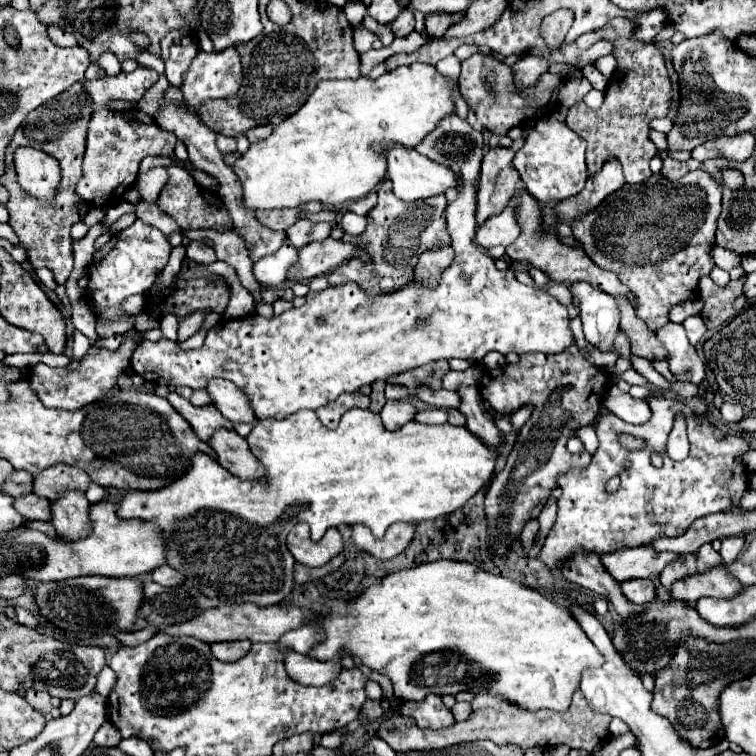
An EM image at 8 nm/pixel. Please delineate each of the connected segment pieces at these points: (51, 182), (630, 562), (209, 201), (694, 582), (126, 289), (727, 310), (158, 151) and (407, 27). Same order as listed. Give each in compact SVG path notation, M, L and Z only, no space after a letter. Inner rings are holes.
M16 150L16 172L20 186L34 198L54 198L60 184L60 166L38 150Z
M644 546L644 548L626 548L612 554L604 554L602 562L618 582L626 582L636 578L656 578L676 558L678 554L674 552L658 552Z
M170 166L166 170L170 174L170 180L162 188L162 192L158 196L158 204L166 214L170 214L178 222L178 226L182 230L192 230L192 228L214 228L220 232L232 230L232 218L230 218L222 198L214 190L198 186L194 182L194 178L190 176L190 172L180 166Z
M726 568L710 570L708 574L696 574L692 578L686 578L682 582L676 582L672 586L670 596L678 600L690 600L696 602L704 596L712 598L734 598L734 594L740 594L744 586L736 582L736 578Z
M136 220L130 228L114 234L108 244L94 252L94 260L88 268L90 282L86 286L86 296L98 308L96 332L100 338L126 334L128 330L134 328L136 316L124 312L120 306L128 296L148 292L148 288L156 280L156 274L166 266L170 250L172 246L158 228L142 220Z
M742 274L738 280L730 280L726 286L716 286L709 276L703 276L698 282L698 294L704 300L702 318L708 330L718 330L730 318L738 316L746 304L746 298L742 296L742 284L746 280L746 274Z
M98 108L92 116L88 128L88 144L83 157L83 177L76 185L76 193L88 204L96 204L100 208L108 208L110 204L118 204L126 190L132 188L138 168L144 156L168 156L174 158L176 136L164 132L148 114L142 110L132 112L112 112L106 108Z
M402 10L398 16L396 16L396 20L394 20L394 24L390 24L390 28L392 28L392 34L396 36L396 38L402 38L402 36L408 36L412 30L414 30L414 16L412 16L412 10Z

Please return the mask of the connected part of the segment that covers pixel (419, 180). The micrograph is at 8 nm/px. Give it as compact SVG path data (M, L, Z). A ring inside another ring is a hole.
M394 146L392 150L388 150L388 178L394 184L394 194L404 202L432 198L444 194L448 188L458 188L462 184L460 176L454 174L448 166L432 162L430 158L418 154L416 150L404 150L402 146Z

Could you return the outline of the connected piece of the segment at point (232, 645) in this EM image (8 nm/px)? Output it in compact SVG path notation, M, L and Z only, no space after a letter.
M240 640L240 642L216 642L216 644L212 644L212 652L222 662L236 662L244 654L248 654L250 646L252 646L252 642L248 642L248 640Z

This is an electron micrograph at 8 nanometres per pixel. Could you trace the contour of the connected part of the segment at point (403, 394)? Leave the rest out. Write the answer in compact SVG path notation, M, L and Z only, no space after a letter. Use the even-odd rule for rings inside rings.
M386 384L386 400L404 400L404 398L408 398L406 386Z

